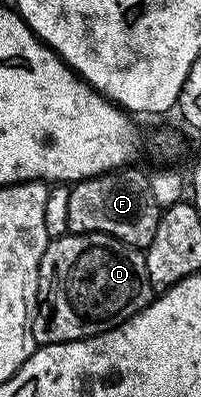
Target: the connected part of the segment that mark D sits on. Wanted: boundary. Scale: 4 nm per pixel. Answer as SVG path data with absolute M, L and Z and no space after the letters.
M105 233L65 234L48 242L39 270L39 308L33 321L36 344L81 341L121 325L151 304L153 288L147 272L147 256L138 247L117 241Z

